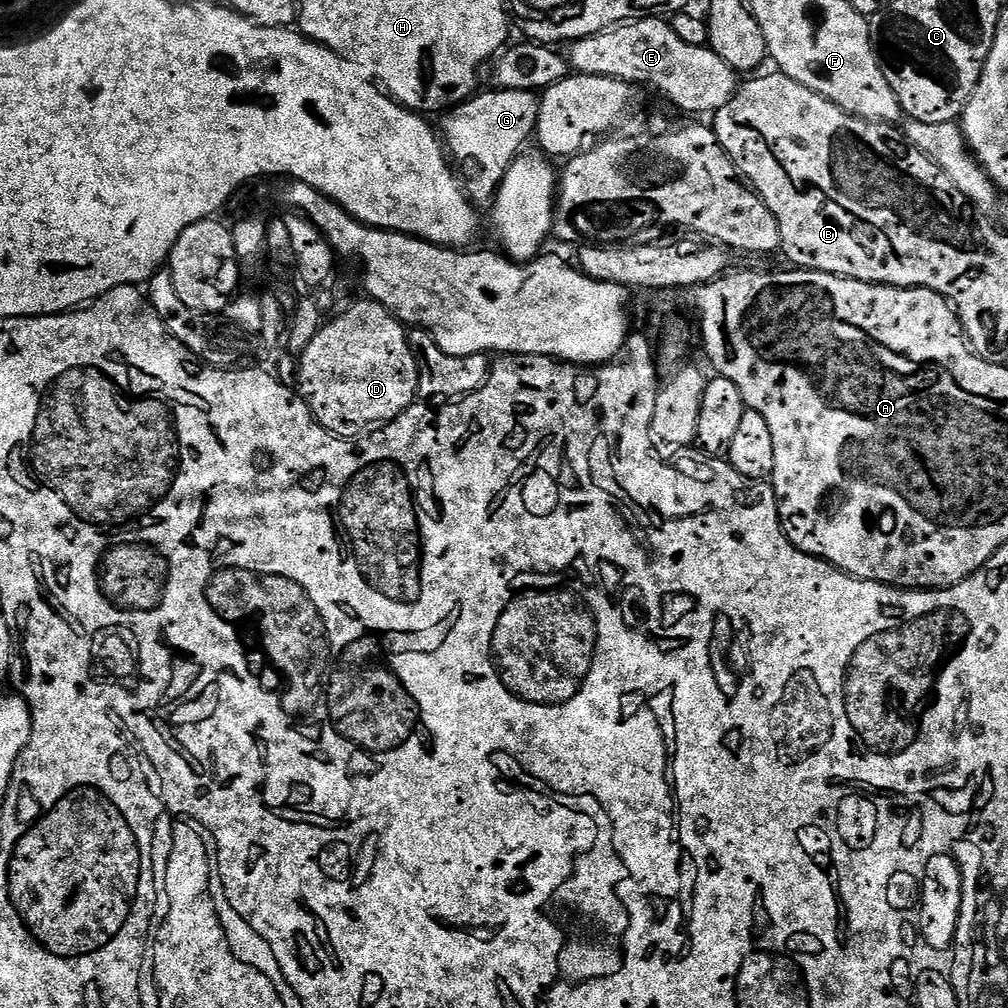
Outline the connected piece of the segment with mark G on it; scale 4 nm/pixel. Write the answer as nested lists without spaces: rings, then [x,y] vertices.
[[[505,88],[491,91],[481,91],[464,103],[449,107],[442,116],[443,143],[458,168],[460,163],[459,171],[462,173],[467,195],[476,206],[491,205],[508,167],[521,155],[525,147],[523,144],[533,139],[540,109],[540,96],[536,92]]]

